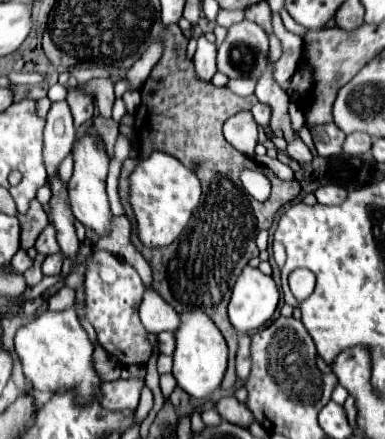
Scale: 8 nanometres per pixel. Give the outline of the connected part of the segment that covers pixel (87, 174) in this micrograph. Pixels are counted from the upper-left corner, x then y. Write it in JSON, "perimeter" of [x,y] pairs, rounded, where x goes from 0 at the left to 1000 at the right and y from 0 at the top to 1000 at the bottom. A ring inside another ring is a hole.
{"perimeter":[[[236,289],[226,298],[226,308],[190,330],[190,362],[195,362],[195,385],[190,385],[190,403],[179,408],[179,453],[184,453],[184,476],[190,490],[236,526],[247,526],[247,535],[278,540],[288,531],[294,517],[294,485],[283,472],[283,449],[278,449],[278,431],[273,431],[273,408],[278,408],[278,376],[283,376],[283,358],[252,339],[247,317],[236,312],[236,303],[247,298],[247,289]]]}

